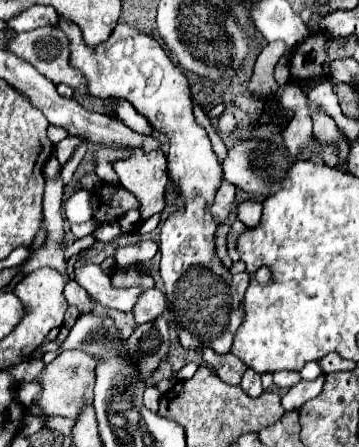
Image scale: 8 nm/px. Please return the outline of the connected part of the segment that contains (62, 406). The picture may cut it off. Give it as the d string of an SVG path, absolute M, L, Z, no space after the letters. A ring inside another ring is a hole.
M63 350L45 370L35 378L35 382L43 384L43 390L35 396L35 402L43 408L47 416L63 416L77 418L81 410L93 404L93 386L95 386L95 368L99 360L81 350Z

